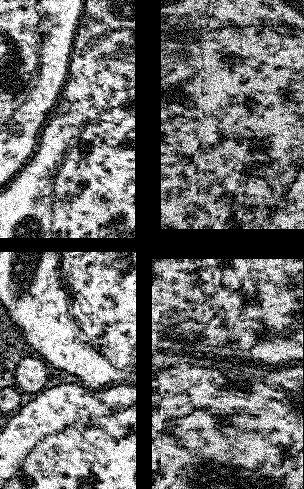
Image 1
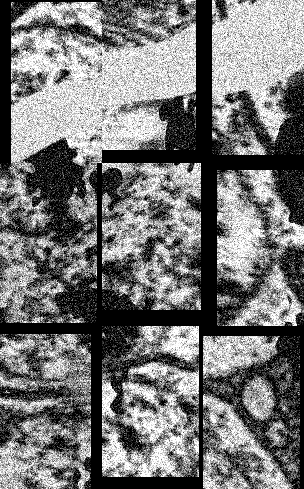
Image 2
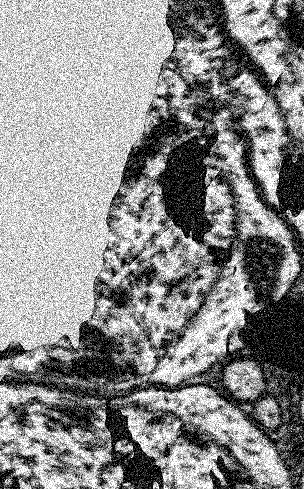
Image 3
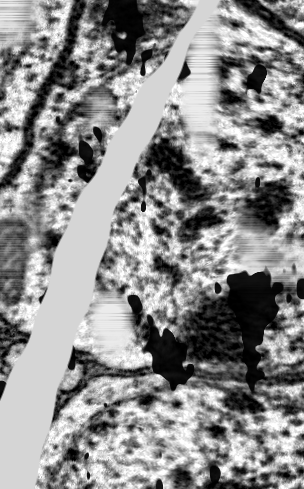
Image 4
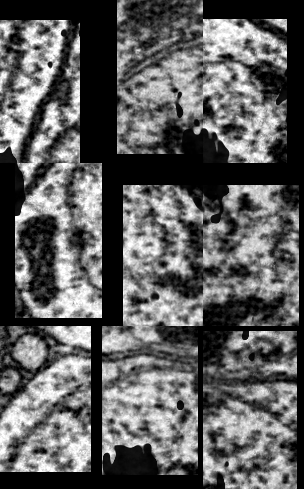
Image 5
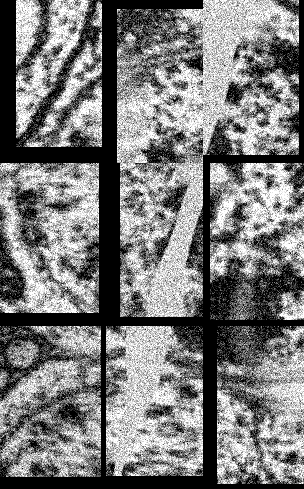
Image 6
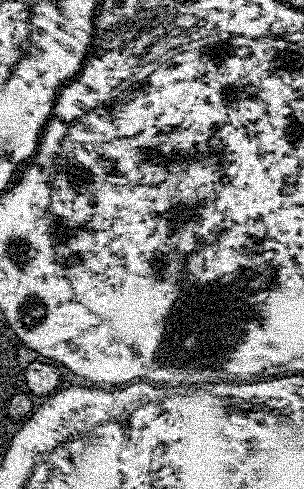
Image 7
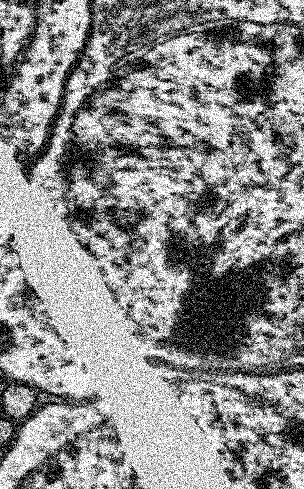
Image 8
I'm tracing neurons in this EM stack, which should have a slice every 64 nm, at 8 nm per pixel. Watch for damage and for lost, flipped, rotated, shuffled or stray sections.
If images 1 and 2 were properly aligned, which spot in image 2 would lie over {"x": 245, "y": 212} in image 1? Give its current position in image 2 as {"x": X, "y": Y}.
{"x": 69, "y": 268}

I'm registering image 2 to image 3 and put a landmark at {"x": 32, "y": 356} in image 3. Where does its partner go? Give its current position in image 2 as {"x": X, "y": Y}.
{"x": 41, "y": 369}

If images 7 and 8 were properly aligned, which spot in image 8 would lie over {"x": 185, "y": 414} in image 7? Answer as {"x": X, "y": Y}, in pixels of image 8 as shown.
{"x": 207, "y": 396}

